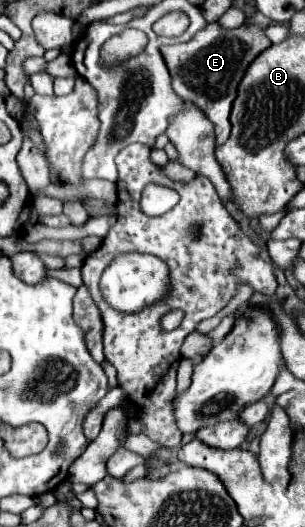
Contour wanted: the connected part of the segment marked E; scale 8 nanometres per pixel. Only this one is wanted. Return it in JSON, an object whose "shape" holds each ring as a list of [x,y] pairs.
{"shape":[[[208,23],[190,41],[178,45],[164,45],[160,53],[172,77],[172,89],[186,101],[192,101],[212,121],[216,133],[216,147],[224,145],[230,135],[230,109],[236,97],[236,87],[246,73],[246,67],[272,43],[264,31],[254,25],[236,29],[222,29],[218,23]]]}

